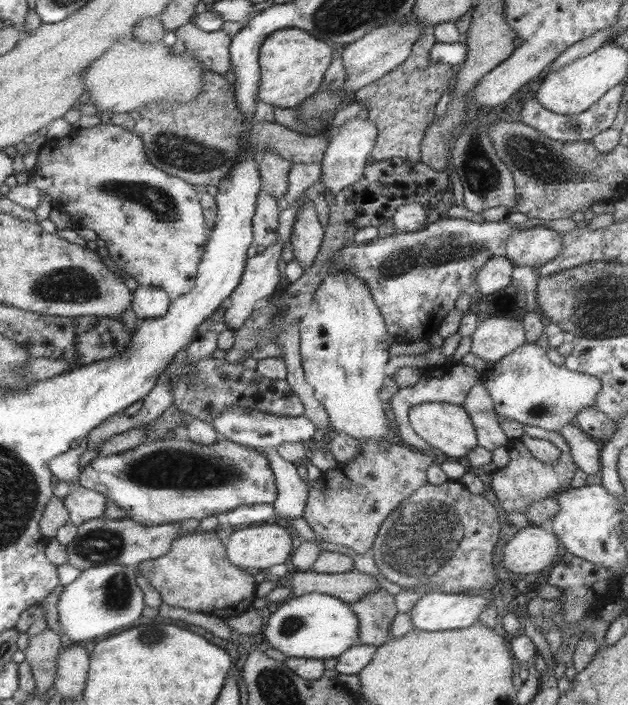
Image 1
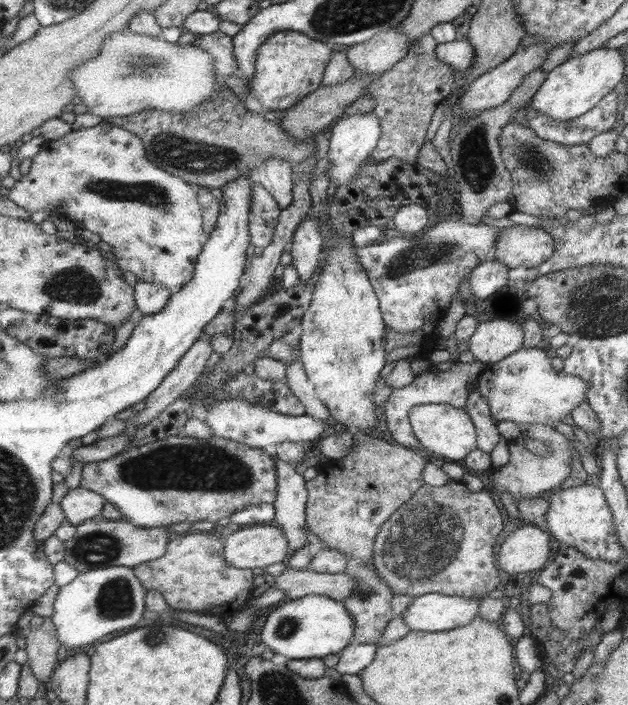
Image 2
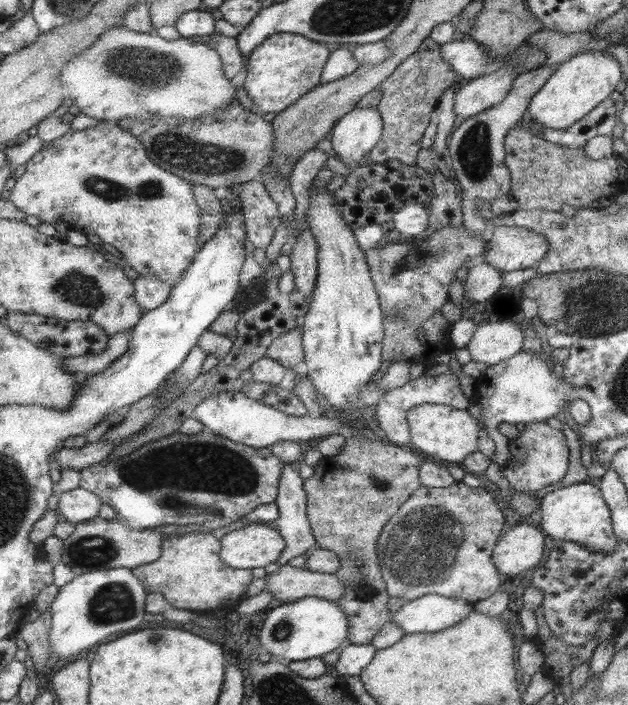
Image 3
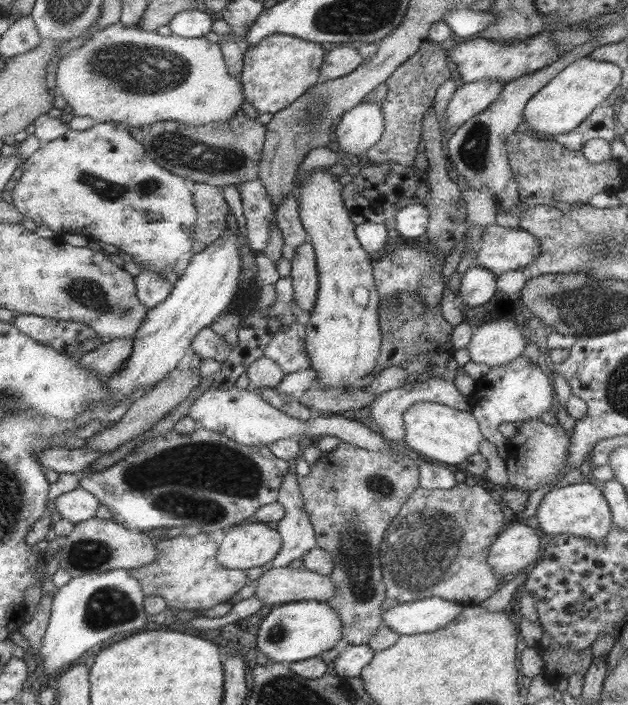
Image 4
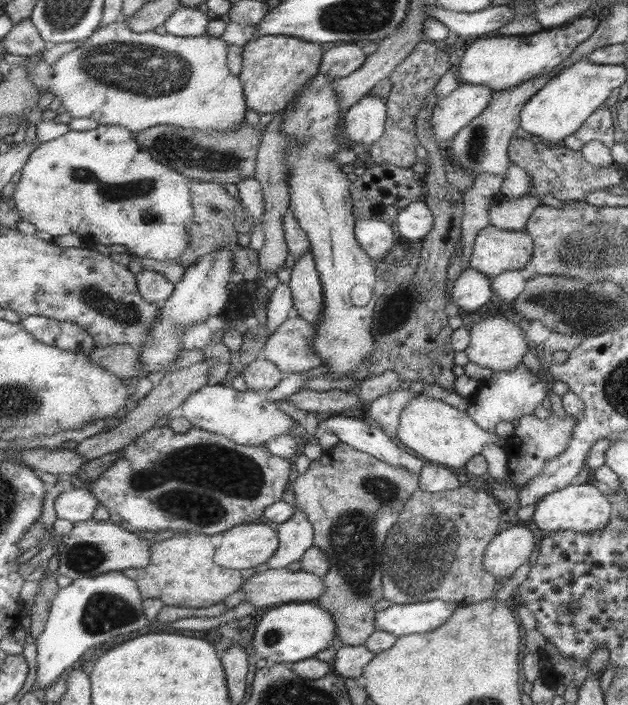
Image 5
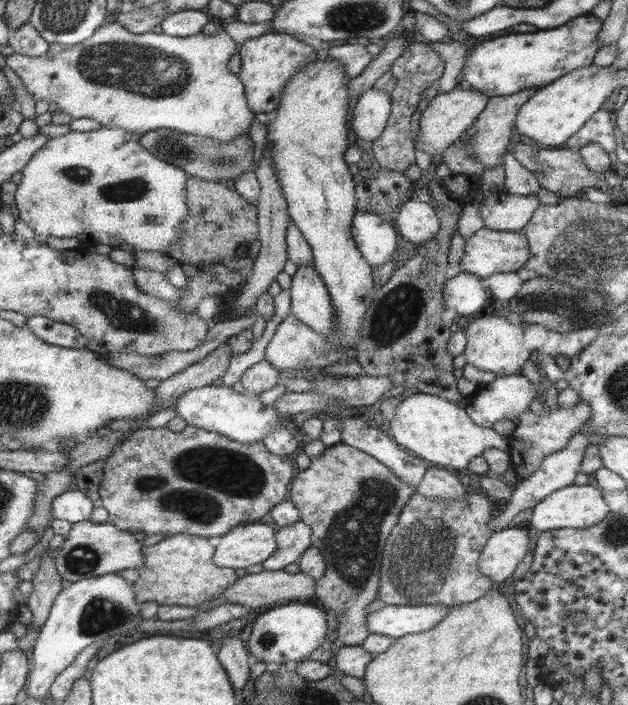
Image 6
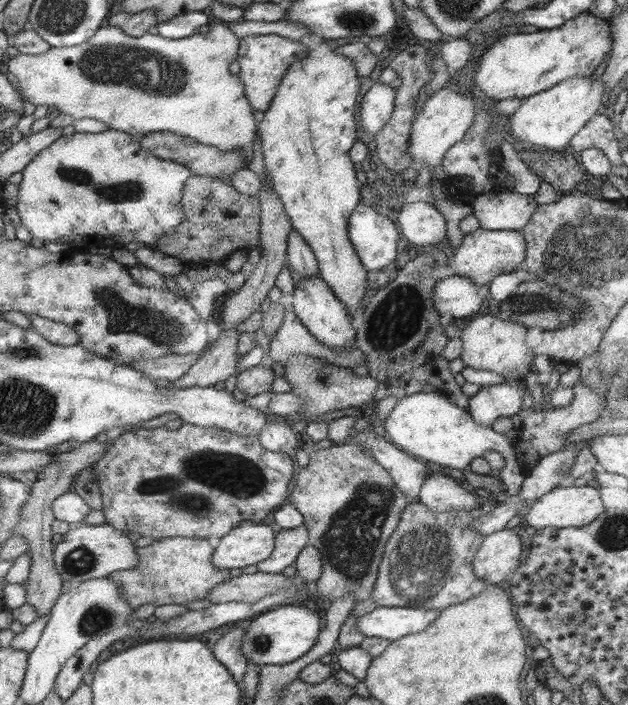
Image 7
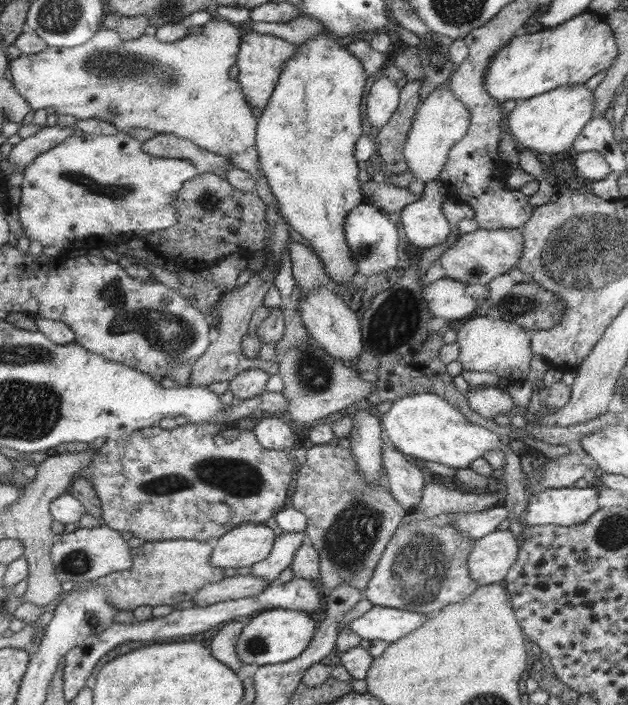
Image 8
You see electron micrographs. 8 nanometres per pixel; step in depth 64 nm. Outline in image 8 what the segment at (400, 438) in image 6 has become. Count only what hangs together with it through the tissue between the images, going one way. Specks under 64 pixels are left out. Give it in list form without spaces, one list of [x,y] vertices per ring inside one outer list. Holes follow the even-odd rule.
[[[421,393],[405,396],[393,401],[384,415],[378,415],[384,441],[393,449],[414,461],[427,461],[445,465],[452,469],[467,469],[476,459],[482,458],[488,451],[497,451],[505,456],[503,480],[505,490],[502,504],[510,512],[508,516],[511,529],[521,524],[528,494],[525,488],[525,475],[521,472],[520,458],[509,448],[501,444],[495,432],[489,432],[481,425],[471,424],[459,408],[435,393]]]

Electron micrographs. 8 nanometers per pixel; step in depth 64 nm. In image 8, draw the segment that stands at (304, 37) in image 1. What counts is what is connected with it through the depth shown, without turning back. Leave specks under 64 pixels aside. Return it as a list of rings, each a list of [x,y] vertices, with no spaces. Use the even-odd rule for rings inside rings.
[[[247,32],[241,34],[237,54],[238,75],[236,81],[245,94],[246,101],[253,108],[261,111],[270,102],[270,97],[274,93],[275,85],[278,84],[278,77],[281,75],[284,64],[298,52],[298,45],[291,44],[290,41],[280,37],[257,32]]]

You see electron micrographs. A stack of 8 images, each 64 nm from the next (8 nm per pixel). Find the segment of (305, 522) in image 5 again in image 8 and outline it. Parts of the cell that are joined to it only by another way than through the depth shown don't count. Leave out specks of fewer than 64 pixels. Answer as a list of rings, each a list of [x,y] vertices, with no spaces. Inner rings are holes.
[[[282,532],[279,538],[275,540],[274,550],[270,551],[270,556],[252,565],[249,575],[258,576],[267,581],[268,584],[273,582],[283,571],[290,567],[298,548],[306,540],[305,532]]]

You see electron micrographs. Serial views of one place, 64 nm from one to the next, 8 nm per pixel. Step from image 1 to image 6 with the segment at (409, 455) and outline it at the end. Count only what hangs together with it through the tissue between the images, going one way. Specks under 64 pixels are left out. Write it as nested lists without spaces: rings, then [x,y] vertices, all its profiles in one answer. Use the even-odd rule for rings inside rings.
[[[337,443],[325,448],[321,456],[310,461],[309,467],[297,471],[295,480],[292,480],[289,501],[298,510],[298,519],[311,528],[311,545],[319,549],[325,562],[325,573],[316,581],[315,598],[328,611],[336,614],[337,642],[342,647],[357,646],[364,643],[371,633],[367,629],[369,613],[364,612],[364,607],[378,598],[379,572],[388,536],[398,522],[402,509],[416,493],[416,488],[403,484],[386,465],[350,445]]]

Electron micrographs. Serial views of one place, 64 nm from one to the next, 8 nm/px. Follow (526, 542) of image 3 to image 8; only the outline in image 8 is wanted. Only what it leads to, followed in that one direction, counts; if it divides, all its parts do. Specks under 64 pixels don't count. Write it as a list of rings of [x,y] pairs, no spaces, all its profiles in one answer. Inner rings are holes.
[[[494,530],[473,544],[470,556],[467,557],[467,568],[479,587],[501,584],[515,563],[520,548],[517,548],[517,540],[509,534],[509,530]]]

